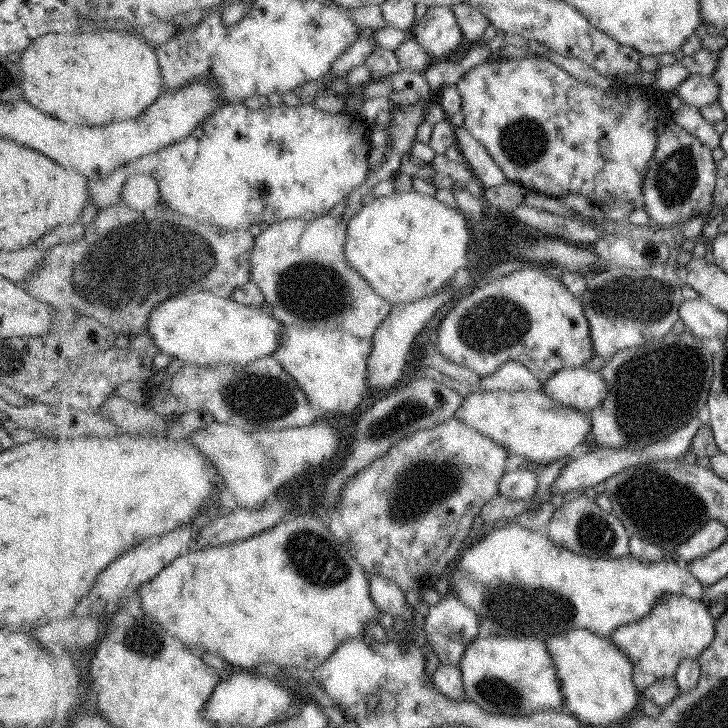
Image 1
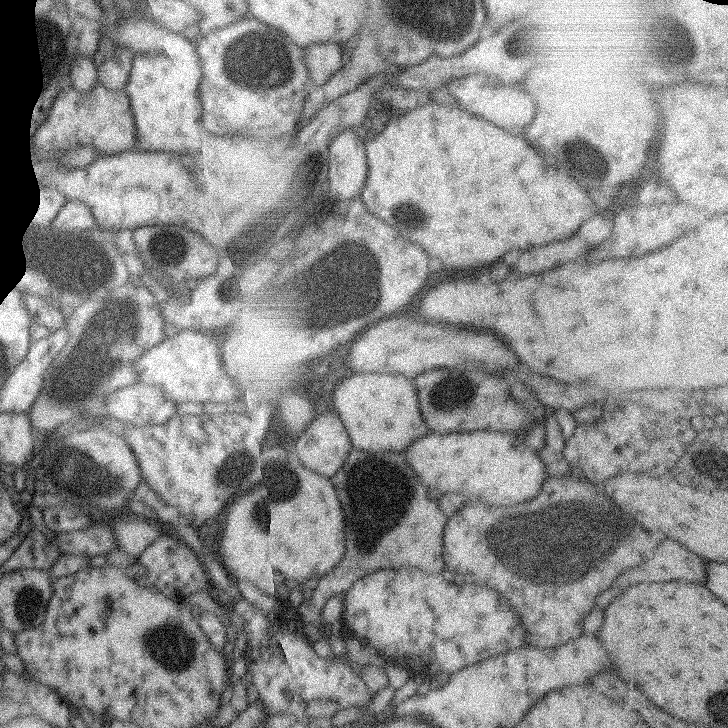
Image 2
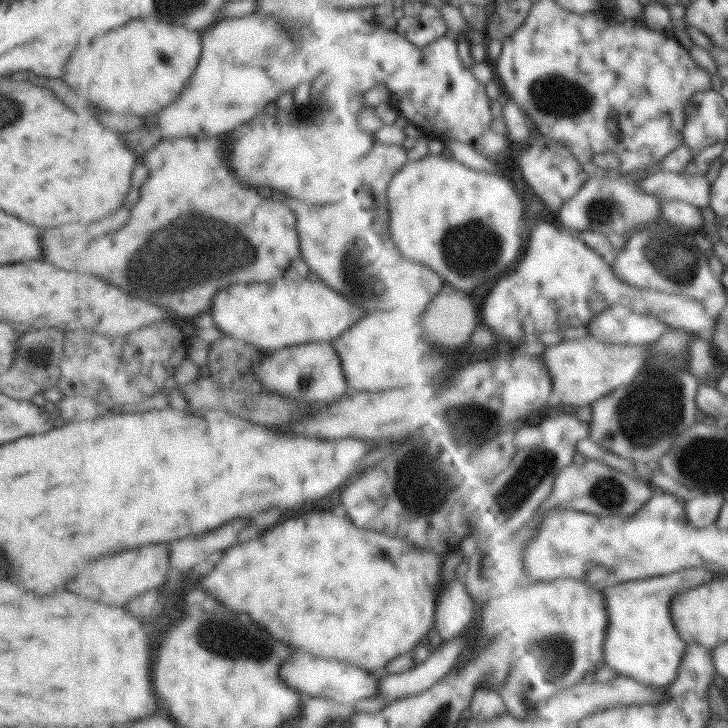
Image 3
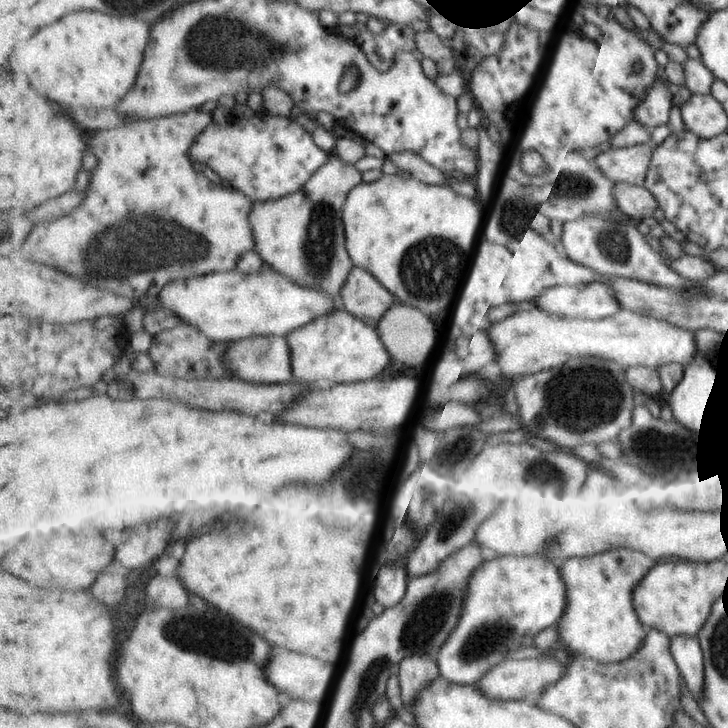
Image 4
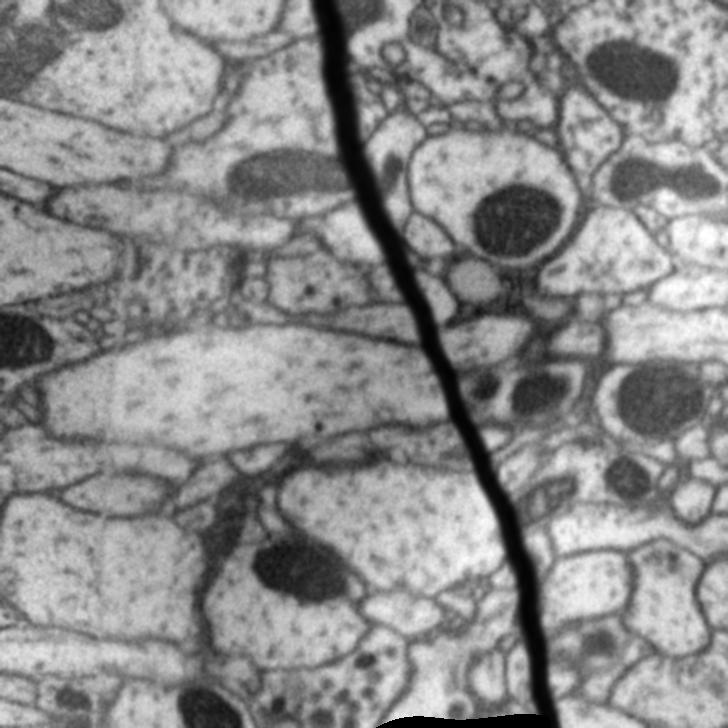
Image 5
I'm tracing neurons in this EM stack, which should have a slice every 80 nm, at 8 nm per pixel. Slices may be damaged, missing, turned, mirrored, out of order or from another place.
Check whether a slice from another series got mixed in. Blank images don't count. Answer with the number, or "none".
none

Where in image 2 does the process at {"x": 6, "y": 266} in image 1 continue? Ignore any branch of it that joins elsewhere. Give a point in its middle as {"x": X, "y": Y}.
{"x": 671, "y": 561}

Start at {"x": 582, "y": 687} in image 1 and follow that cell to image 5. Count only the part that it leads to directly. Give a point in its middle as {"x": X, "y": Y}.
{"x": 664, "y": 614}

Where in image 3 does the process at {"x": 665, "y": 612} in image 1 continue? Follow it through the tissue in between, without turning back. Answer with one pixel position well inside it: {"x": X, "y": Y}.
{"x": 721, "y": 611}

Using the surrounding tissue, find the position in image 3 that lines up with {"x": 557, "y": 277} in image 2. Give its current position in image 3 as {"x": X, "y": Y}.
{"x": 215, "y": 512}

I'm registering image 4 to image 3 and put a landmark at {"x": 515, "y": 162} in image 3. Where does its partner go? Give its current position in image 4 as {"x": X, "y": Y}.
{"x": 472, "y": 181}

